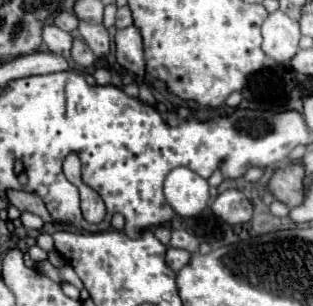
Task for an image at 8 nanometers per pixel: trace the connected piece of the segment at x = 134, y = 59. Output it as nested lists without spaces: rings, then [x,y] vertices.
[[[125,27],[125,29],[117,29],[115,35],[115,57],[117,63],[129,71],[135,73],[137,77],[145,75],[145,59],[143,59],[143,41],[141,35],[137,31],[137,27]]]

